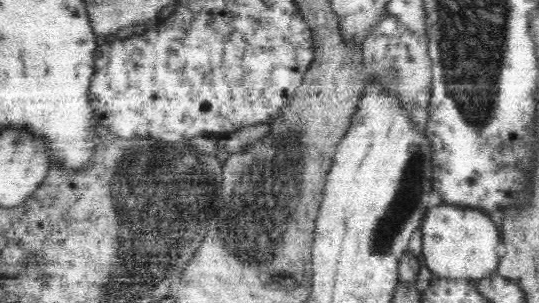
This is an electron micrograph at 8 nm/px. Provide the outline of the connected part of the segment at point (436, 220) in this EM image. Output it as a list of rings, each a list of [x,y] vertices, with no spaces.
[[[440,204],[427,208],[421,232],[424,262],[433,276],[484,280],[496,274],[501,259],[496,246],[500,244],[502,233],[490,215],[479,210]]]

